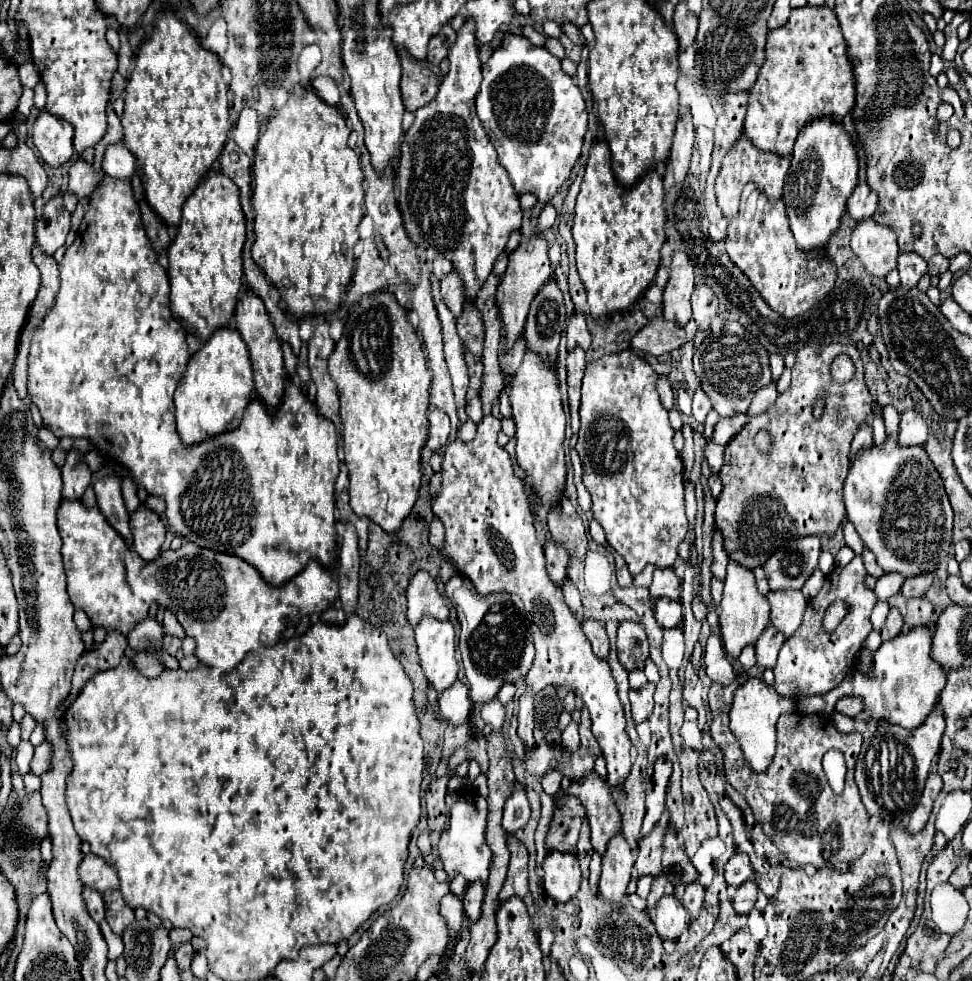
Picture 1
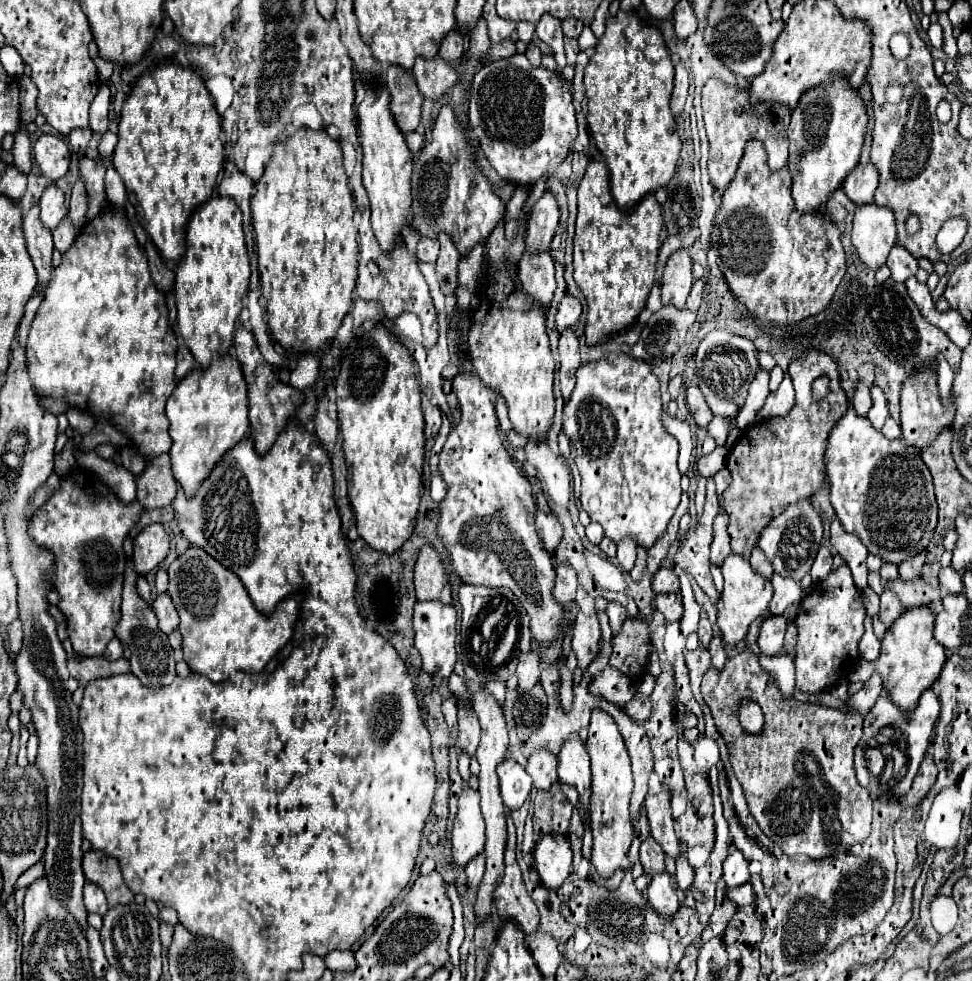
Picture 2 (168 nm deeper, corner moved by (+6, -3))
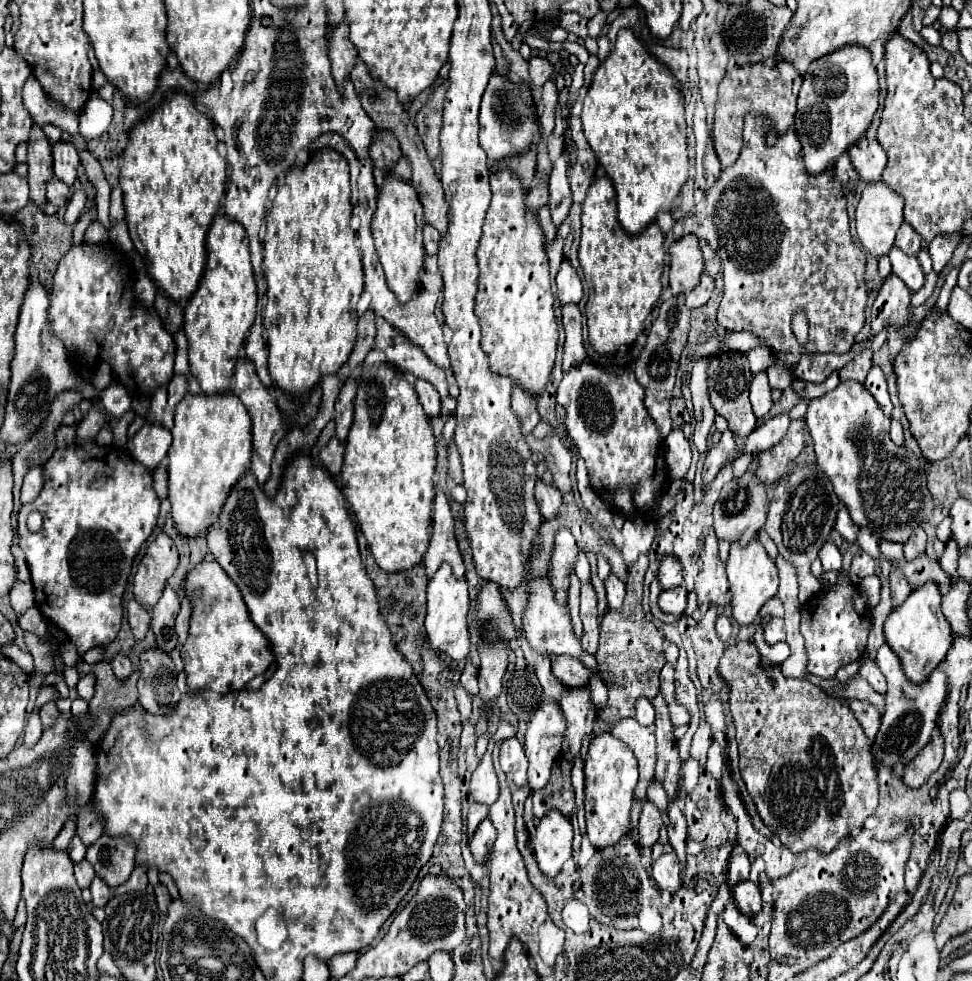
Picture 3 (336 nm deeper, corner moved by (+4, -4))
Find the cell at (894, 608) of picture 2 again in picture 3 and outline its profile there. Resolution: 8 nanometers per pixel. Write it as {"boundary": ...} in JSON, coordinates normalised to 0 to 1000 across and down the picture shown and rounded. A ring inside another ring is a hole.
{"boundary":[[[919,577],[919,581],[917,581],[917,593],[915,595],[917,595],[919,620],[925,620],[933,612],[933,608],[937,606],[937,599],[935,599],[931,587],[927,585],[927,581],[923,577]]]}

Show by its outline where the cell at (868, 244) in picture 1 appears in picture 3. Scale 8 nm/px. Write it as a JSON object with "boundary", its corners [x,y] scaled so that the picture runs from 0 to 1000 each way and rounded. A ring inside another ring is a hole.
{"boundary":[[[906,183],[902,188],[892,188],[882,208],[882,241],[886,251],[900,263],[910,261],[919,251],[927,226],[929,226],[929,204],[915,192],[910,192]]]}

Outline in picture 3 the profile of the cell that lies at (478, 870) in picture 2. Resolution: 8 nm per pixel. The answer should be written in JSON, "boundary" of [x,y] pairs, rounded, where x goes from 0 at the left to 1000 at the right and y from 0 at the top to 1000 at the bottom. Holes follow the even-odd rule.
{"boundary":[[[499,836],[499,840],[495,840],[495,844],[491,844],[487,856],[483,858],[483,866],[485,866],[491,881],[501,879],[501,873],[503,873],[507,858],[509,858],[509,844],[503,836]]]}

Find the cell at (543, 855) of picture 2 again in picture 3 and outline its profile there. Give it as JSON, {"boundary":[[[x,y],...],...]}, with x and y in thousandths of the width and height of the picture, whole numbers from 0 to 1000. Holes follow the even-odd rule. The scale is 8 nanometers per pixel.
{"boundary":[[[565,828],[555,838],[552,850],[548,854],[548,869],[555,881],[555,887],[563,895],[571,895],[577,889],[581,877],[587,875],[590,858],[590,844],[585,834],[575,832],[575,828]]]}

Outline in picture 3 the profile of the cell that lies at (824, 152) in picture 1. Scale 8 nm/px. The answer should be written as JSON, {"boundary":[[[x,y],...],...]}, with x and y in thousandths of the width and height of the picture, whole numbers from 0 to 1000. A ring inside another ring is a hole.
{"boundary":[[[863,49],[861,53],[855,53],[832,67],[820,100],[816,130],[822,139],[824,159],[834,179],[857,171],[863,159],[873,155],[873,151],[880,149],[884,141],[888,141],[902,114],[902,102],[902,73],[890,49]]]}

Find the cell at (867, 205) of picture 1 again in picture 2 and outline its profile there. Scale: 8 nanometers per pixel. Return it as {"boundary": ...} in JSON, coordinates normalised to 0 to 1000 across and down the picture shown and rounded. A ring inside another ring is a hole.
{"boundary":[[[884,166],[880,172],[876,172],[876,178],[871,178],[871,182],[867,185],[867,193],[880,209],[886,209],[898,205],[902,187],[904,187],[902,170],[898,166],[892,168]]]}

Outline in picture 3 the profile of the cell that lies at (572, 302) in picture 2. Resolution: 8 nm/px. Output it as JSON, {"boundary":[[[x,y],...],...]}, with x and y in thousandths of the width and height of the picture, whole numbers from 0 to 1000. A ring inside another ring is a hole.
{"boundary":[[[579,265],[571,287],[573,287],[573,304],[575,304],[577,312],[596,310],[596,306],[600,302],[600,292],[598,292],[594,277],[587,273],[587,269],[583,265]]]}

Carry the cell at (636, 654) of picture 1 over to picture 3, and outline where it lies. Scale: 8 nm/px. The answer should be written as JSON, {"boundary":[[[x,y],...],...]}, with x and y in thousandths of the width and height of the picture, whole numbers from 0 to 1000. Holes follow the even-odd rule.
{"boundary":[[[631,585],[627,587],[627,591],[622,593],[622,599],[624,599],[624,612],[627,612],[627,618],[637,622],[641,618],[641,610],[643,610],[643,595],[639,591],[635,591]]]}

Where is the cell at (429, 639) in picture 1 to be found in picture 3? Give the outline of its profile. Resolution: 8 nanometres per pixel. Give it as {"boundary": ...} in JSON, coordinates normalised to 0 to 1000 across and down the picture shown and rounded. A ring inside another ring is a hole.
{"boundary":[[[454,577],[450,585],[441,591],[439,597],[439,628],[437,628],[437,642],[441,659],[456,667],[462,675],[474,675],[483,667],[483,642],[480,642],[480,624],[483,624],[483,606],[480,593],[470,591],[464,585],[462,577]]]}

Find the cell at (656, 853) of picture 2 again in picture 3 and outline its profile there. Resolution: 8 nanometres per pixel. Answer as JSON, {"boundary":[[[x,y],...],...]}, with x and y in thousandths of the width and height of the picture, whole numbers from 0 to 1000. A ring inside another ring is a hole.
{"boundary":[[[664,818],[659,836],[657,836],[657,860],[674,862],[674,858],[678,856],[680,842],[682,842],[682,834],[680,834],[680,828],[676,826],[676,822],[672,818]]]}

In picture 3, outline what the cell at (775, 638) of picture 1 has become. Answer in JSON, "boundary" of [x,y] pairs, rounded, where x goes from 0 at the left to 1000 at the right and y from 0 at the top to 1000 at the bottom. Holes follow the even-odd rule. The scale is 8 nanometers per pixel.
{"boundary":[[[793,630],[791,636],[785,642],[787,654],[789,656],[799,656],[799,654],[808,654],[808,636],[803,630]]]}

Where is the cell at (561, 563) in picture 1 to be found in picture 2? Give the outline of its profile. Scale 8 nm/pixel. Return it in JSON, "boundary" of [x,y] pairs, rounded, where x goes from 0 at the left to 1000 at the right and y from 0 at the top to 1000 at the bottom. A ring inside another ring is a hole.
{"boundary":[[[552,519],[552,525],[550,525],[550,537],[552,537],[552,543],[555,547],[559,549],[561,554],[561,560],[565,564],[571,562],[573,554],[577,551],[577,533],[575,533],[575,527],[571,523],[559,523],[557,519]]]}

